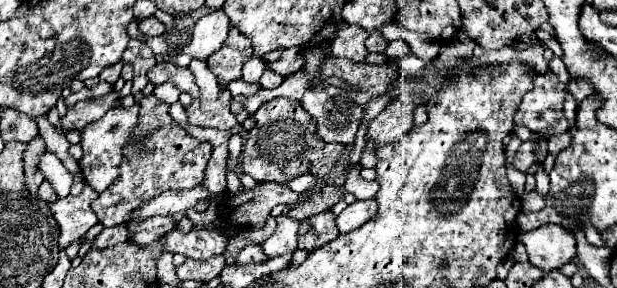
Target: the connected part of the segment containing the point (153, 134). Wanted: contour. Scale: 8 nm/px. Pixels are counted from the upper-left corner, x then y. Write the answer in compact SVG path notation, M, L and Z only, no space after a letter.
M155 95L143 97L139 103L139 121L131 131L131 139L123 147L123 161L119 165L119 177L107 187L91 205L99 223L105 227L123 225L131 221L131 213L169 189L193 189L203 183L205 167L211 159L213 147L209 143L201 143L187 135L187 131L173 123L169 117L169 105L155 99Z

